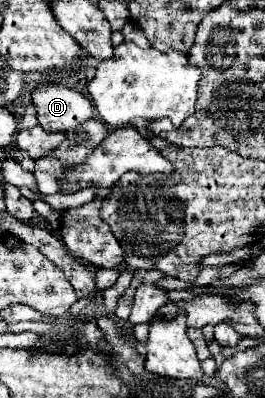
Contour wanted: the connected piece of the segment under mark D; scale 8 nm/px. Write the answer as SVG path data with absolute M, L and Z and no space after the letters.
M37 85L33 91L39 125L51 133L65 133L93 119L91 101L65 85Z

